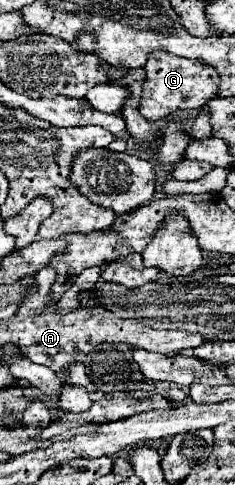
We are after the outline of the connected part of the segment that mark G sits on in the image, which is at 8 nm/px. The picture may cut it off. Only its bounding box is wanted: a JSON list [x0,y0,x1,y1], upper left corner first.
[140,53,218,121]

